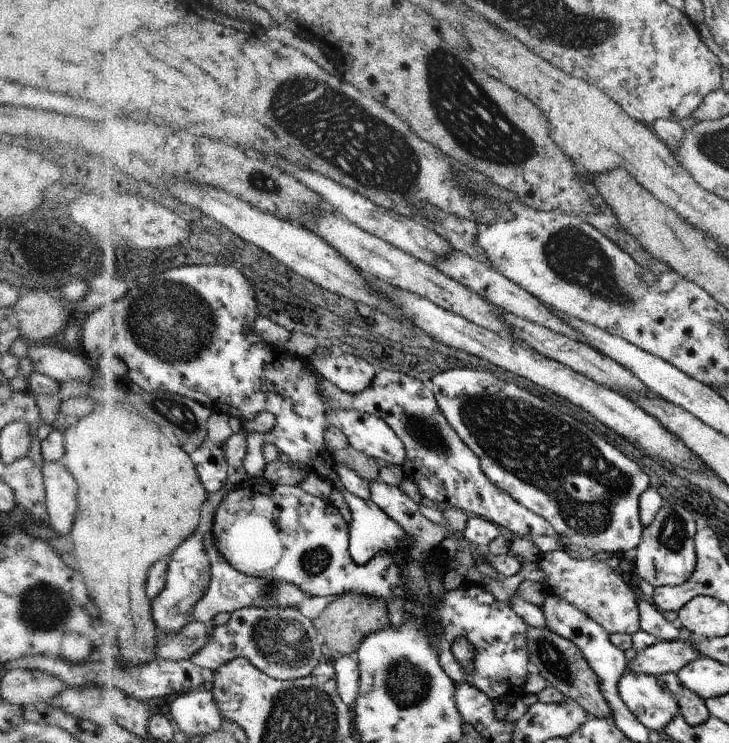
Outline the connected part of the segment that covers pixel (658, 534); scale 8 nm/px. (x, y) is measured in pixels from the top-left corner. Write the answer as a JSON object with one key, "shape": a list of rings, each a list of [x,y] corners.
{"shape":[[[664,504],[652,524],[642,532],[642,542],[636,548],[634,560],[635,576],[654,589],[665,585],[674,587],[687,582],[698,565],[698,554],[694,554],[695,542],[692,542],[694,532],[696,524],[688,510],[682,506]]]}

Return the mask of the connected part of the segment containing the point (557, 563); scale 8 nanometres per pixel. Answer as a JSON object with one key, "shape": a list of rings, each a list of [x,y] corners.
{"shape":[[[564,550],[541,553],[538,560],[545,583],[550,594],[584,612],[591,620],[600,624],[610,635],[625,633],[633,635],[639,628],[638,600],[640,594],[635,585],[619,570],[612,568],[606,561],[595,559],[576,560]]]}

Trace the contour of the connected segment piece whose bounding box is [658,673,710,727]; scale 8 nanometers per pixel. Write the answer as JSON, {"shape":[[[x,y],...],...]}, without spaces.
{"shape":[[[674,673],[664,674],[658,678],[672,692],[674,699],[680,706],[681,716],[689,726],[700,725],[710,718],[705,700],[682,686]]]}

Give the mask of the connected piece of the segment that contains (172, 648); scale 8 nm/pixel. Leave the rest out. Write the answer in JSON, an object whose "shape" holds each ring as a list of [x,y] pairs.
{"shape":[[[190,621],[181,631],[174,631],[164,635],[157,642],[157,656],[159,659],[184,661],[192,659],[208,645],[214,626],[202,622]]]}

